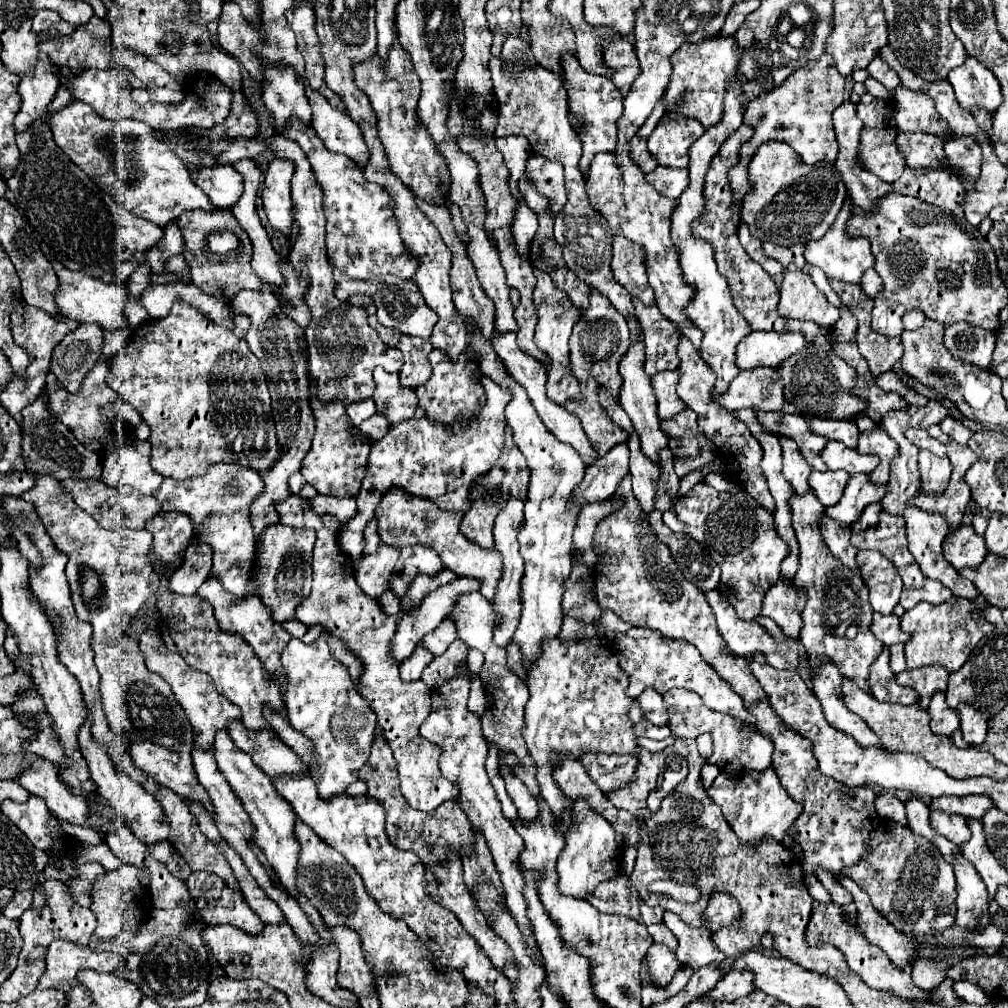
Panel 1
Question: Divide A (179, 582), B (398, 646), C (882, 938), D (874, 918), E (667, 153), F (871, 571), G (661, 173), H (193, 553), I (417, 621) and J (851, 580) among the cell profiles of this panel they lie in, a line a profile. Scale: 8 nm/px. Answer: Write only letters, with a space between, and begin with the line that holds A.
A H
B I
C D
E
F
G
J

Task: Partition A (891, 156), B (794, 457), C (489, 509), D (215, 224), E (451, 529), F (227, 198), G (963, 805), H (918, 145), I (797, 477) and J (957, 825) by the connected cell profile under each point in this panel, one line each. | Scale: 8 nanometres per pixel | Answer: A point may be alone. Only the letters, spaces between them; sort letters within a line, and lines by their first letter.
A
B I
C
D
E
F
G
H
J

